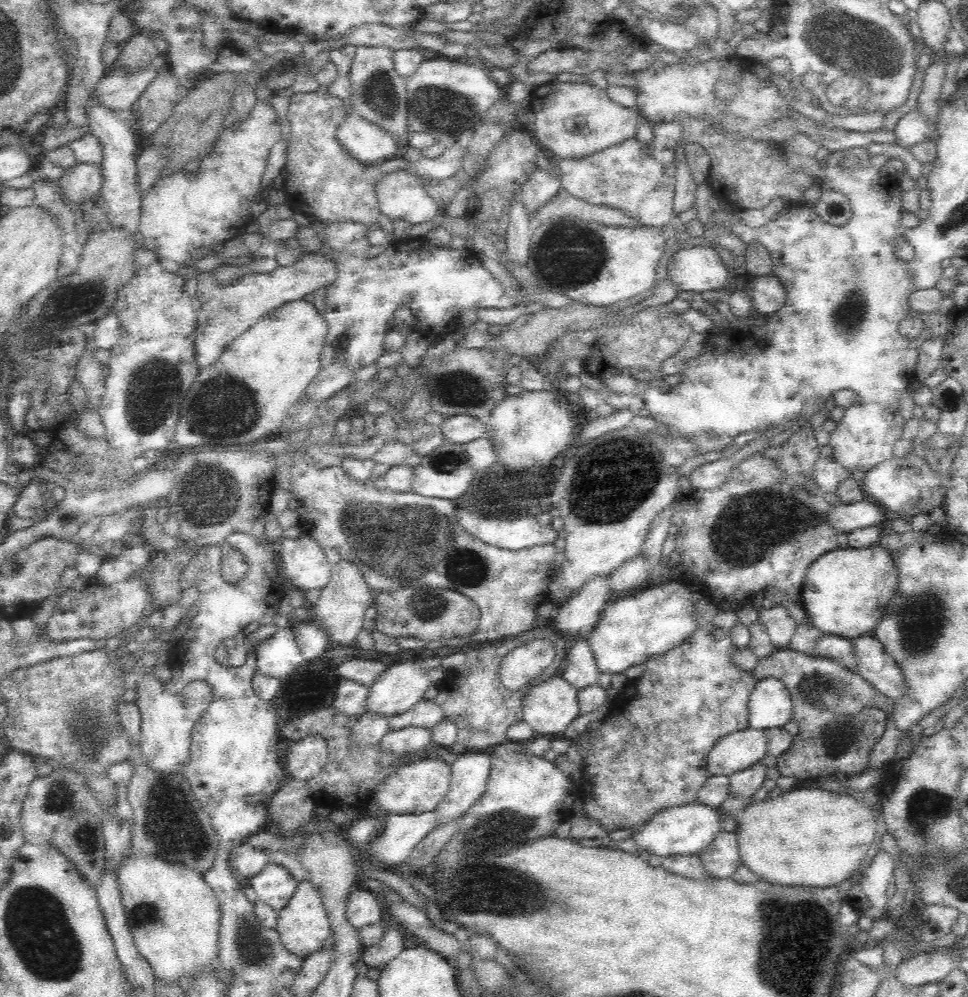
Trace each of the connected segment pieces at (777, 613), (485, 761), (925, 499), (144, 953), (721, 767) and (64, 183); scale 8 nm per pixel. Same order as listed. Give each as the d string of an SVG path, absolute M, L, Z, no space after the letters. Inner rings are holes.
M774 601L770 608L763 606L757 613L757 622L767 631L771 646L776 650L786 649L796 630L796 622L786 608Z
M462 754L451 765L448 792L436 805L437 822L458 820L485 791L490 772L488 754Z
M914 453L907 454L904 458L892 457L861 475L862 486L870 494L878 496L880 500L888 500L888 508L892 508L890 515L906 514L904 518L910 518L916 514L929 512L933 505L941 504L944 500L943 490L940 489L940 474L933 470L923 457Z
M128 851L116 870L134 945L159 981L193 976L217 958L220 906L200 872L140 851Z
M746 728L719 738L706 755L709 776L730 776L766 755L767 740L763 730Z
M76 163L64 169L55 184L71 204L94 201L102 186L101 165Z

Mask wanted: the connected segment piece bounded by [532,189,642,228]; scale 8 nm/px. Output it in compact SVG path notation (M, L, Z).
M560 189L560 192L548 201L544 209L533 216L534 225L548 219L578 217L585 221L600 222L600 224L606 224L606 226L629 226L630 228L642 226L640 221L634 220L634 217L630 217L622 210L582 202L582 200L568 194L566 189Z

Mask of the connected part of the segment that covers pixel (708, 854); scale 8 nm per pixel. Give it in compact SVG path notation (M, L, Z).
M722 829L714 835L713 842L698 853L710 877L732 878L740 862L736 833Z

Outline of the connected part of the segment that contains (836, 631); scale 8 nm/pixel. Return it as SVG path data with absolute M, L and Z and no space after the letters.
M884 544L869 548L838 548L818 557L806 571L800 604L807 620L822 634L853 640L870 633L882 618L882 612L897 588L898 573L890 551Z

